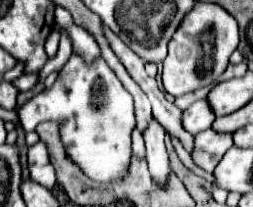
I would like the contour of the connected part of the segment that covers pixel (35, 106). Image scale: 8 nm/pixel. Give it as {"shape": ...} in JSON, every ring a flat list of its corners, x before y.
{"shape":[[73,53,59,71,57,81,49,89,31,97,17,113,25,131,33,131,43,121,59,123,67,155,93,181,111,183,127,175,131,159,131,131,135,127,133,99,105,59,97,57,87,63,81,55]]}

